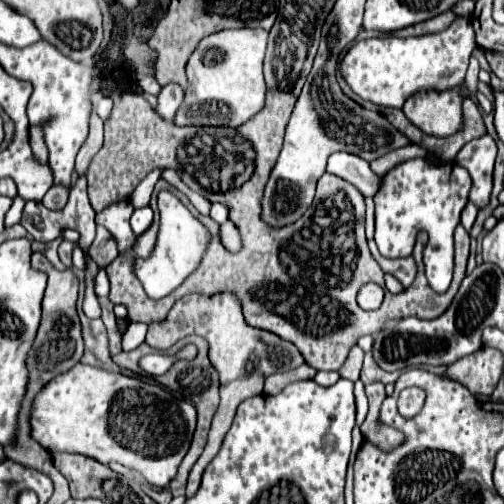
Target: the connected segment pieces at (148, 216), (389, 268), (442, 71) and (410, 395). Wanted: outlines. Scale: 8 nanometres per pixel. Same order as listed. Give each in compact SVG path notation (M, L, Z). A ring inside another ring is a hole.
M143 207L143 209L135 209L131 215L131 227L135 231L135 235L141 235L153 221L153 211L151 207Z
M369 239L369 249L371 249L375 261L381 265L381 269L385 273L391 273L393 277L397 277L403 283L403 287L411 287L413 285L413 279L417 275L417 265L415 265L413 257L407 257L407 259L387 259L387 257L383 257L377 251L377 245L375 245L373 239Z
M457 17L449 29L433 35L421 37L383 37L383 39L365 39L355 43L341 61L341 75L351 85L351 89L375 103L385 107L403 107L405 99L421 89L451 89L459 85L465 77L471 51L475 49L475 33L471 19Z
M417 387L406 388L401 391L398 397L397 408L404 417L413 417L421 411L425 401L425 393Z

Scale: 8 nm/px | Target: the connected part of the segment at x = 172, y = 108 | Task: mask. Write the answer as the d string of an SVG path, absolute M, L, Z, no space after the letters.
M169 83L161 89L159 93L159 105L157 105L157 113L163 117L163 119L169 119L173 121L173 115L177 115L181 103L183 103L183 97L185 97L185 89L177 83Z

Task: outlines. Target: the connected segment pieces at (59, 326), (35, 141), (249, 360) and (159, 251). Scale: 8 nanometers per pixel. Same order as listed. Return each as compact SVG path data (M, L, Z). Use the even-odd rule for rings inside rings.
M63 241L61 243L61 261L67 265L65 271L57 271L49 259L41 253L35 251L31 257L31 267L37 271L43 271L49 275L49 285L43 297L43 317L41 317L41 327L37 333L37 339L33 343L33 349L29 353L27 359L27 367L31 373L31 381L29 381L29 389L27 389L27 399L23 401L23 405L29 405L35 401L35 395L41 393L41 389L55 379L57 375L73 369L81 357L83 357L83 335L81 335L81 321L79 321L79 313L77 313L77 297L79 297L79 279L77 275L73 275L71 271L71 251L77 243L69 243Z
M31 127L31 149L33 149L33 153L35 153L41 161L47 159L47 153L49 153L49 151L47 151L47 147L45 147L41 127Z
M217 293L213 297L187 295L185 299L179 299L163 321L153 323L149 327L147 343L153 349L167 351L185 335L201 335L209 341L209 359L217 367L221 377L221 405L213 417L209 443L203 451L205 459L213 459L223 445L223 439L233 423L237 407L245 399L263 393L263 381L269 373L295 369L303 365L305 359L293 343L281 339L279 335L273 335L271 331L249 327L249 323L245 323L243 317L241 301L233 293Z
M159 191L157 205L159 235L155 249L147 259L139 258L134 263L134 273L151 299L161 299L169 295L173 289L177 289L183 283L183 279L187 279L201 265L201 259L211 243L209 229L171 191Z

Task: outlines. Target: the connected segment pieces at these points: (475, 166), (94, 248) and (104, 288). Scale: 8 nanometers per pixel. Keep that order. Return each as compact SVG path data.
M489 135L473 139L455 157L455 163L465 167L473 179L469 201L475 203L477 209L483 209L489 205L491 189L493 189L495 157L497 157L497 145Z
M97 227L97 237L91 243L91 255L97 265L109 265L117 257L117 241L105 227Z
M99 269L99 273L97 273L95 293L97 293L99 297L107 297L107 295L109 295L109 277L107 277L107 271L105 271L105 269Z

